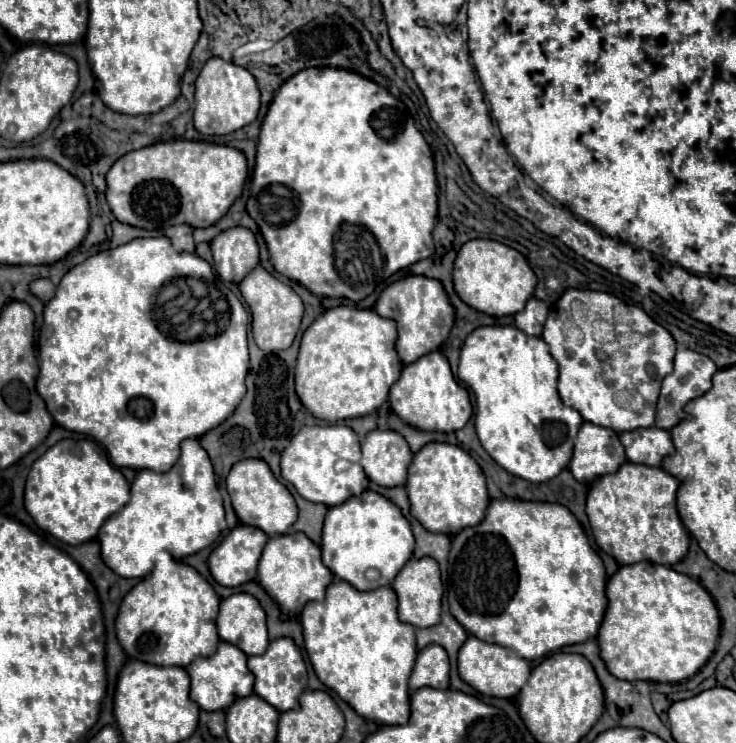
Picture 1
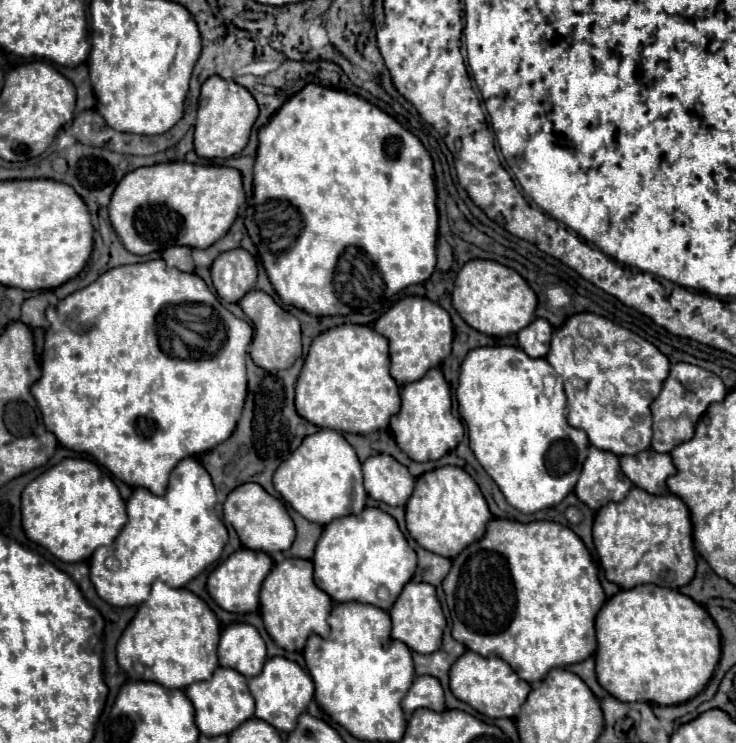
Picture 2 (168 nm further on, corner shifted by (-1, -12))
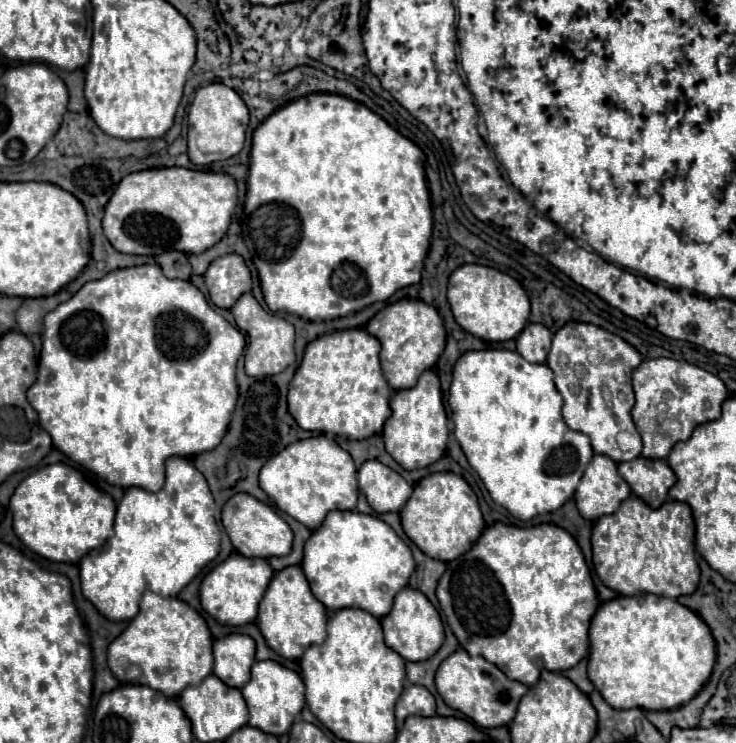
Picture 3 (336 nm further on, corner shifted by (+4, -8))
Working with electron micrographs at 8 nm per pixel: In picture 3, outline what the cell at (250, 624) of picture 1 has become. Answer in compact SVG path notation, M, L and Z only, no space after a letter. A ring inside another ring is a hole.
M229 634L213 642L215 668L213 674L225 684L243 688L251 678L251 666L255 662L255 640L247 634Z

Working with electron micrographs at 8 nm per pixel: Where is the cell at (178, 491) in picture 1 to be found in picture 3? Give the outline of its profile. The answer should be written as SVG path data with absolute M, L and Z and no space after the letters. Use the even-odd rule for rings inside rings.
M173 456L167 460L167 480L159 492L145 492L143 488L129 488L117 506L115 534L105 548L89 552L81 564L81 590L95 608L109 620L131 620L139 610L143 590L159 592L161 596L177 596L199 572L207 566L221 548L221 532L215 522L215 502L205 476L191 460Z

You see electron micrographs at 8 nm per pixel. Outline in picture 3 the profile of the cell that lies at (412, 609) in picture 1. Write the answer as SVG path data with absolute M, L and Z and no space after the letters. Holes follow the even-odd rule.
M405 586L395 596L391 612L381 618L381 626L385 632L385 644L411 662L427 660L443 644L443 624L441 624L439 612L433 608L433 604L427 600L423 592L409 586Z

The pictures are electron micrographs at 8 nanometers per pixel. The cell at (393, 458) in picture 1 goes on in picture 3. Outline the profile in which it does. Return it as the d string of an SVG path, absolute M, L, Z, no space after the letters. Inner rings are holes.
M367 460L359 468L359 488L377 512L399 512L413 492L401 474L379 460Z

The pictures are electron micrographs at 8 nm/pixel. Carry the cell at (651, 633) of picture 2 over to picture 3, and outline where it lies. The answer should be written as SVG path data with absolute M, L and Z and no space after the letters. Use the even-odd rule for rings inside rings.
M639 592L635 596L617 596L613 600L607 600L599 606L599 610L595 612L595 616L591 618L591 628L589 628L589 640L591 640L591 654L589 654L589 680L595 684L595 688L601 692L601 696L607 700L607 704L611 704L613 708L643 708L643 710L671 710L677 708L681 704L685 704L687 700L691 700L699 688L703 688L703 684L707 682L707 678L713 672L715 666L715 638L711 638L711 630L707 628L707 624L687 606L679 604L673 598L665 598L665 596L657 596L657 594L645 594Z

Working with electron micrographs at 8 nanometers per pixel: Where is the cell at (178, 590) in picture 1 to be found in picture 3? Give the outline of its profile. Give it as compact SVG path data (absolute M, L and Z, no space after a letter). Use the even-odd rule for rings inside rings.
M147 590L141 598L139 614L109 644L107 664L123 684L147 684L177 698L183 688L199 684L213 672L211 644L213 636L195 608L179 598Z

